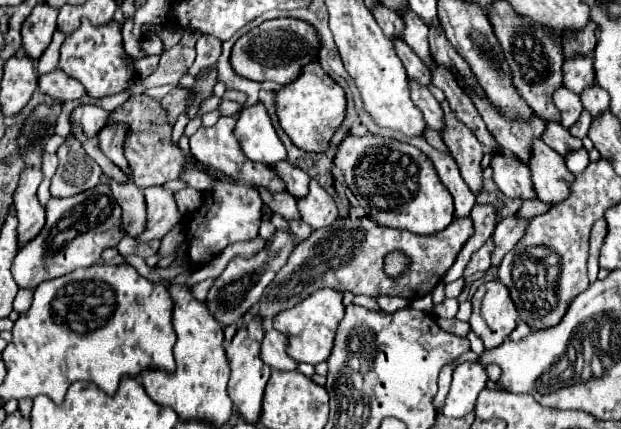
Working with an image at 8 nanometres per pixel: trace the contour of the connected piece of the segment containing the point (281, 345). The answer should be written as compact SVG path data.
M266 329L264 339L262 339L262 349L260 349L260 357L266 365L270 365L270 369L278 369L278 371L294 371L298 367L298 363L288 357L286 353L286 335L282 335L276 329Z

